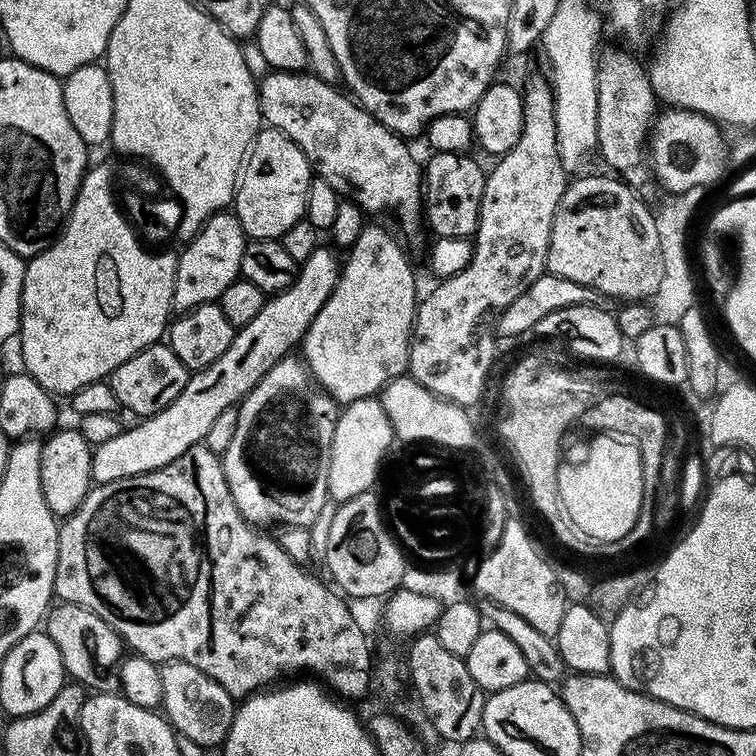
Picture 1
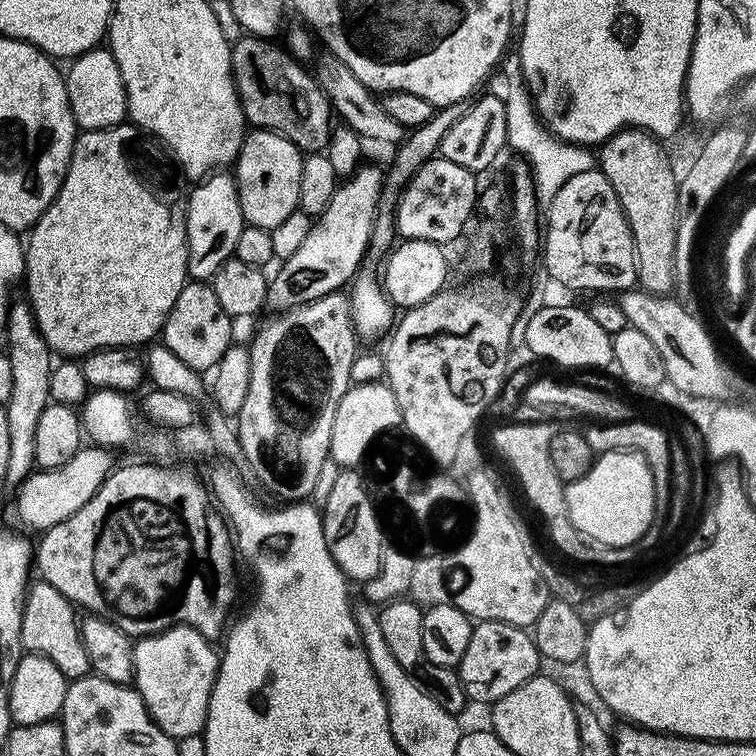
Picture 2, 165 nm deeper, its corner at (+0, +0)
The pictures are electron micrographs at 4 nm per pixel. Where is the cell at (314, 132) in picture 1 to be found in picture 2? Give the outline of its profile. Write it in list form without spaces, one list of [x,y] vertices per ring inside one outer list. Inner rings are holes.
[[[245,35],[232,45],[232,80],[244,111],[244,119],[253,129],[278,132],[300,149],[311,154],[328,147],[334,127],[334,111],[327,97],[301,61],[268,38]]]

